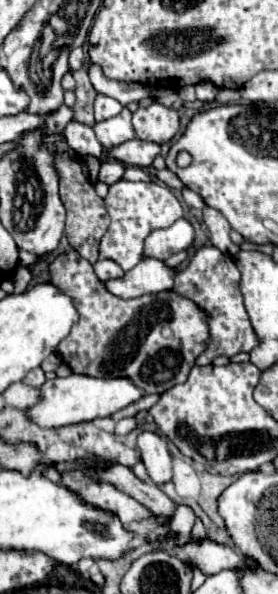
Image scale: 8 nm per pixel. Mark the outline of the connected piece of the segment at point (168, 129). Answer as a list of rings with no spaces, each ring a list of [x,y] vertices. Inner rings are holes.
[[[154,102],[134,112],[132,124],[136,130],[136,138],[156,142],[156,144],[166,144],[180,130],[180,114],[172,106]]]

